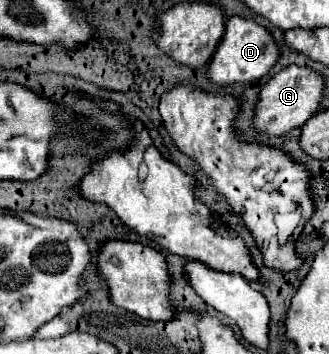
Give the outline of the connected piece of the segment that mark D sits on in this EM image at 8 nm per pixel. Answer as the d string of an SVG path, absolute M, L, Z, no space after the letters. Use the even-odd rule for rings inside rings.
M234 16L226 20L224 36L216 46L216 52L206 64L206 78L210 84L216 84L216 86L228 86L236 82L242 82L242 84L254 82L264 74L268 74L268 70L276 64L276 60L278 60L278 48L270 32L252 20L242 20Z

